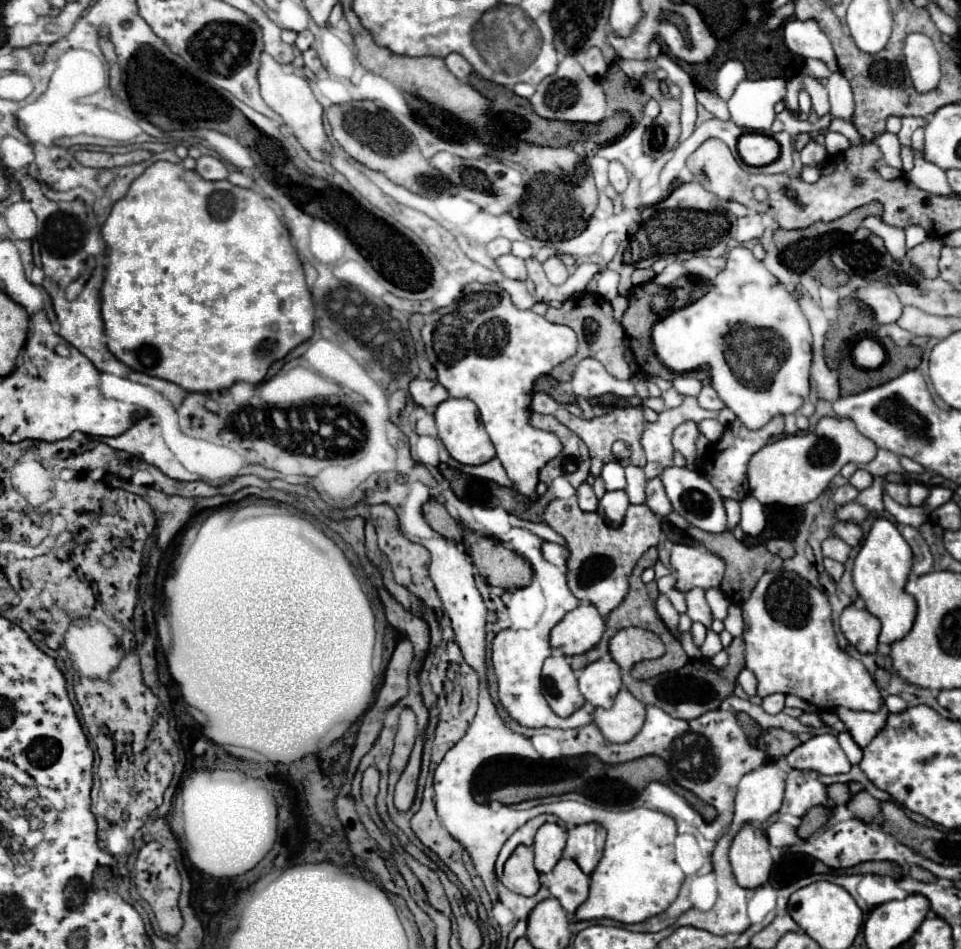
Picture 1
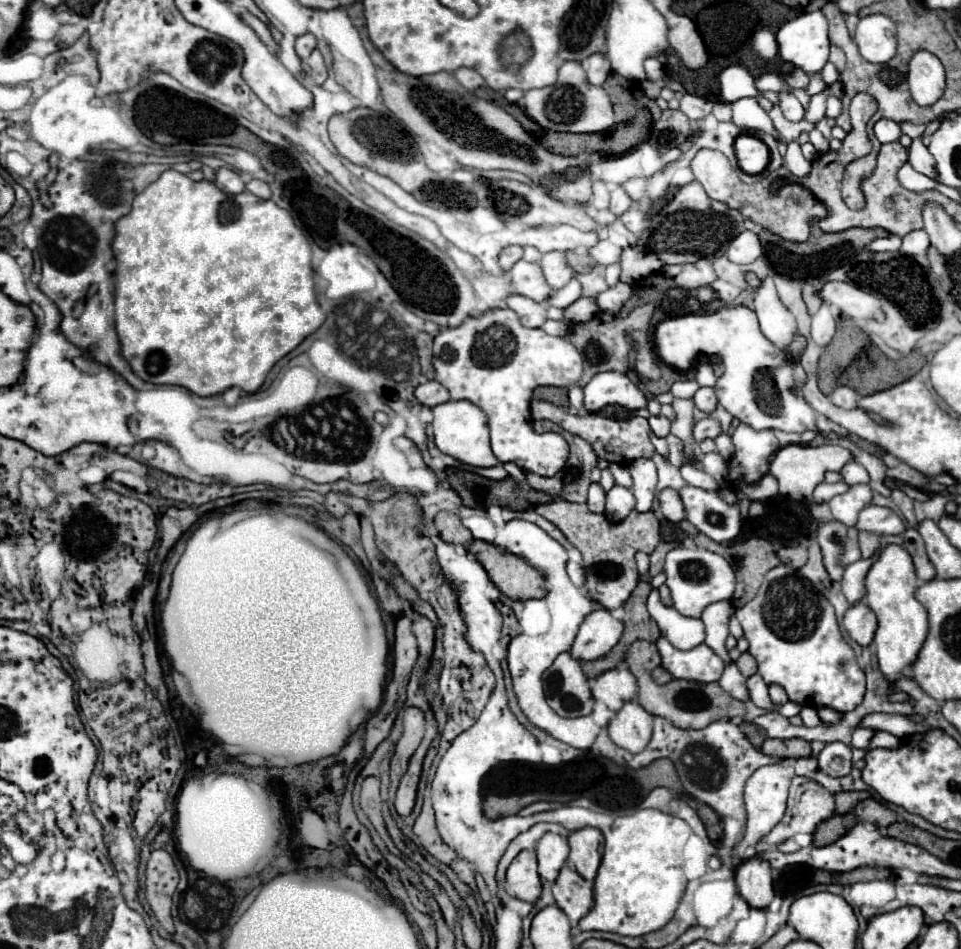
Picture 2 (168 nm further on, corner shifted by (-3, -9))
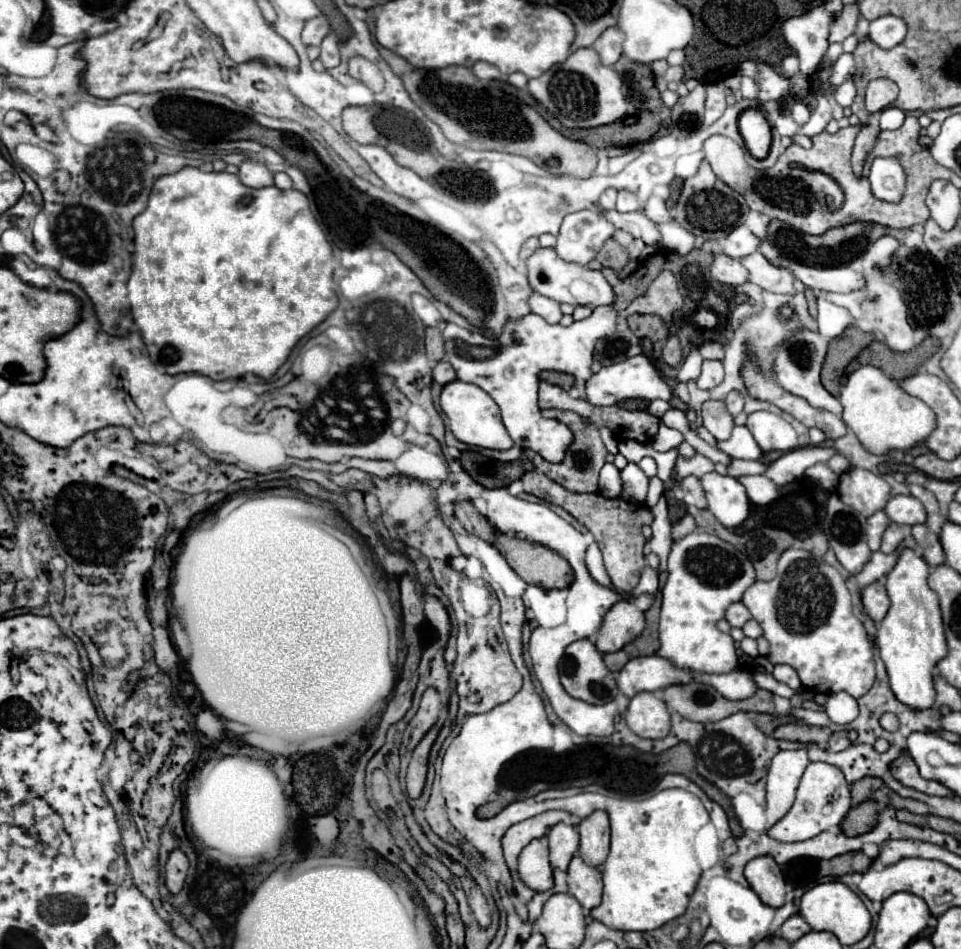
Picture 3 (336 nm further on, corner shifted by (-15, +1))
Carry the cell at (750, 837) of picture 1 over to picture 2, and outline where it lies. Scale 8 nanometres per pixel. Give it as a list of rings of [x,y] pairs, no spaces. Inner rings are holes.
[[[751,858],[737,866],[735,884],[739,888],[741,898],[751,908],[767,908],[773,900],[773,880],[771,866],[763,858]]]

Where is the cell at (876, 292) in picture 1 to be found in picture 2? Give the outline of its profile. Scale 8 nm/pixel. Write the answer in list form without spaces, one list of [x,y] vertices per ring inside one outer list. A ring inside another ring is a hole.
[[[825,282],[817,292],[821,300],[827,304],[837,306],[843,314],[853,318],[877,318],[883,320],[881,302],[873,296],[863,292],[861,288],[847,284],[847,282]]]

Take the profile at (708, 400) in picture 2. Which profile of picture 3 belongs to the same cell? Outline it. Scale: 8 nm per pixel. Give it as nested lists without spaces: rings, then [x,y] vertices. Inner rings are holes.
[[[705,360],[701,376],[697,378],[697,386],[701,390],[713,390],[723,382],[723,364],[717,360]]]

